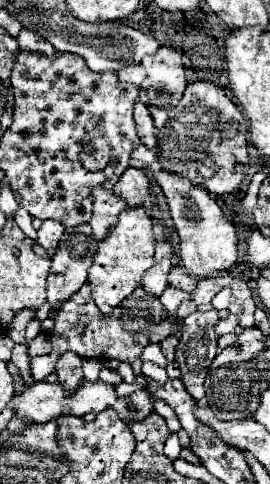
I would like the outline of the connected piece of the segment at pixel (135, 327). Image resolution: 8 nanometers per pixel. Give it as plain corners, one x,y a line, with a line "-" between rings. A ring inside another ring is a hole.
84,283
84,287
76,291
58,311
54,329
50,333
52,351
50,355
40,357
40,365
44,365
44,369
52,369
52,365
64,351
74,351
84,359
118,359
134,363
140,357
142,347
146,347
148,343
158,343
168,335
174,335
170,331
172,325
174,323
166,319
160,301
154,299
152,295
146,295
142,287
138,287
130,297
126,297
110,315
102,315
96,303
92,301
90,283
-
144,323
146,323
146,333
144,333

